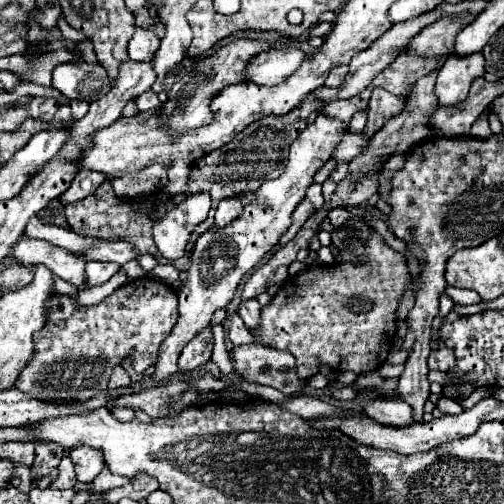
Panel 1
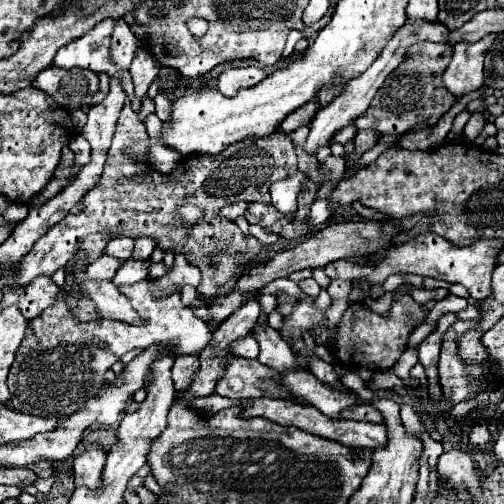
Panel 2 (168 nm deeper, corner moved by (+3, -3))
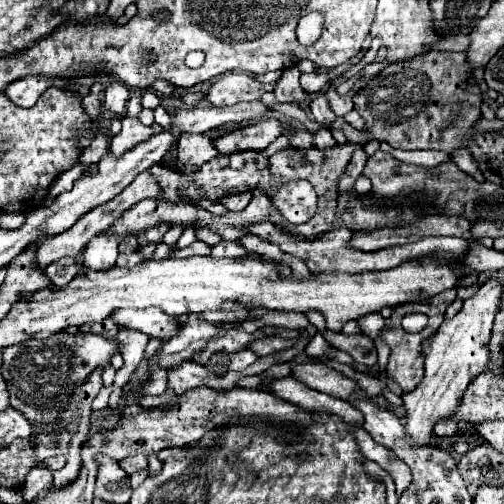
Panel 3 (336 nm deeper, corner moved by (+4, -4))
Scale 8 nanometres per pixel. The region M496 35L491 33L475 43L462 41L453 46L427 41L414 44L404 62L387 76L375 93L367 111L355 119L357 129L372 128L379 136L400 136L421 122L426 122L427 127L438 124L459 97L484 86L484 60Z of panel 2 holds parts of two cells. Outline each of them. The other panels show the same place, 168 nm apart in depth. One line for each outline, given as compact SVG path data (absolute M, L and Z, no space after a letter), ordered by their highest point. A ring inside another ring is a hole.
M491 33L475 43L462 41L453 45L454 53L442 79L451 95L459 98L484 86L484 60L496 35Z
M425 41L410 47L404 62L387 76L382 87L375 93L367 111L355 119L357 129L372 128L378 131L379 136L400 136L412 131L421 122L426 122L427 127L438 124L442 115L458 100L458 97L447 91L442 80L452 53L453 46L446 43Z

